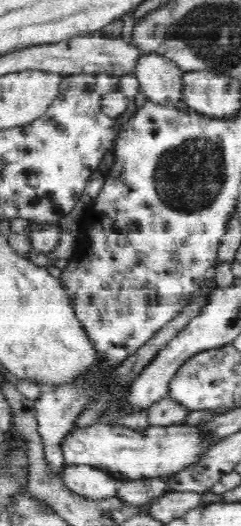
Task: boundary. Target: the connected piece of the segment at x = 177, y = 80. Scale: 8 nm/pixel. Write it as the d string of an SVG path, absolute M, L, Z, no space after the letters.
M154 53L142 55L134 73L140 82L139 92L162 106L174 106L182 101L183 75L174 61Z

